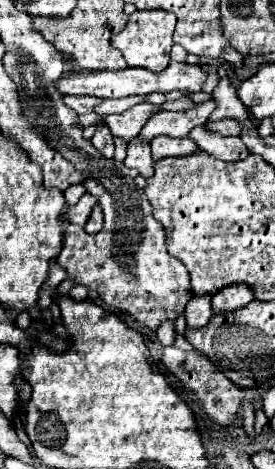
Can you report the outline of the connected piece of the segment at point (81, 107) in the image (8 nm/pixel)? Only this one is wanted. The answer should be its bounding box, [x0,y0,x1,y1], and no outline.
[65,96,103,114]

